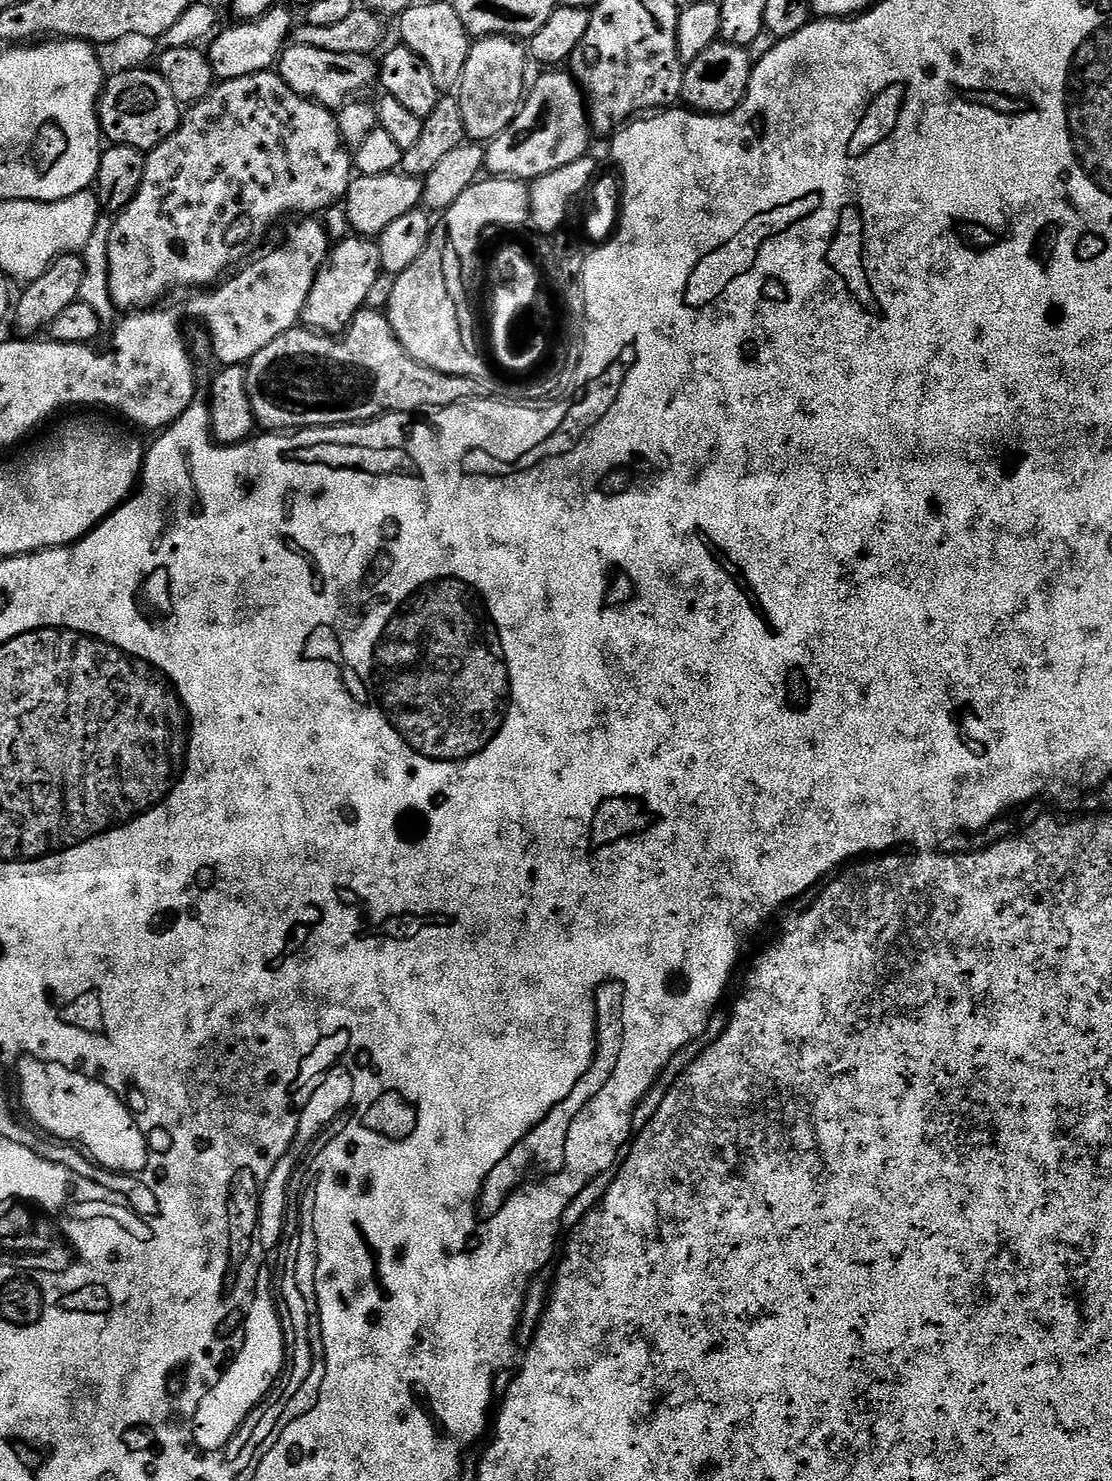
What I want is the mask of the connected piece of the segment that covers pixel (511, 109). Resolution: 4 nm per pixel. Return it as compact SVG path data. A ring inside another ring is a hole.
M485 36L469 47L458 89L462 122L469 141L490 142L514 122L526 96L524 75L528 72L528 64L530 56L525 45L510 36Z

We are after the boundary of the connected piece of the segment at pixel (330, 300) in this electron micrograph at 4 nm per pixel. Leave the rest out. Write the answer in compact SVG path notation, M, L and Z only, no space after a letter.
M359 234L349 235L349 240L344 240L340 245L333 247L328 253L320 272L316 275L316 281L304 307L303 323L313 332L321 334L340 334L347 329L348 325L366 305L366 294L370 294L370 286L382 274L380 267L380 245L375 239L365 238Z

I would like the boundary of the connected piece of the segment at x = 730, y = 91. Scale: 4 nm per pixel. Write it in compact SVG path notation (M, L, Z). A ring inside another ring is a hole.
M717 42L702 50L684 69L680 100L693 112L705 116L724 116L743 102L748 93L754 61L749 49Z

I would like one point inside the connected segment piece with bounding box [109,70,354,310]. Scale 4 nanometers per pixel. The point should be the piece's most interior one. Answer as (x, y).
(252, 151)

